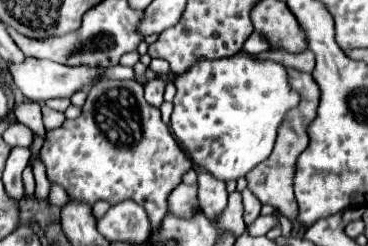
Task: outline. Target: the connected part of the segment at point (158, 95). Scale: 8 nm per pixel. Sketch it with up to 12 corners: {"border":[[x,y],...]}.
{"border":[[151,79],[145,85],[147,103],[163,103],[163,81]]}

